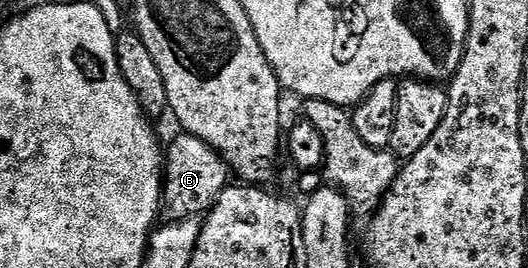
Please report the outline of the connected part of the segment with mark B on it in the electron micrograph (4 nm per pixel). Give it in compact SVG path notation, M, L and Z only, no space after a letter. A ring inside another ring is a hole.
M177 133L163 151L163 215L166 220L204 216L226 187L230 186L231 172L221 155L199 137Z

